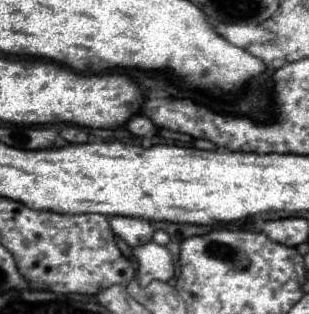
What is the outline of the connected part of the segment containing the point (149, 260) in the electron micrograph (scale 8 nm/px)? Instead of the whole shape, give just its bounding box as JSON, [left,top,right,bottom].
[133,242,173,286]

